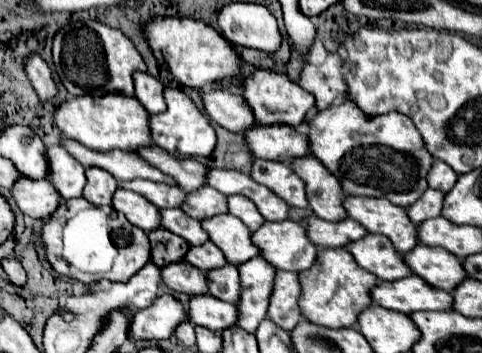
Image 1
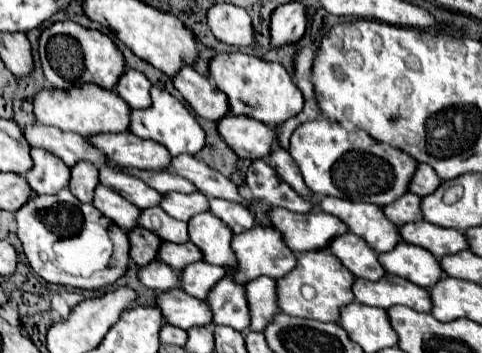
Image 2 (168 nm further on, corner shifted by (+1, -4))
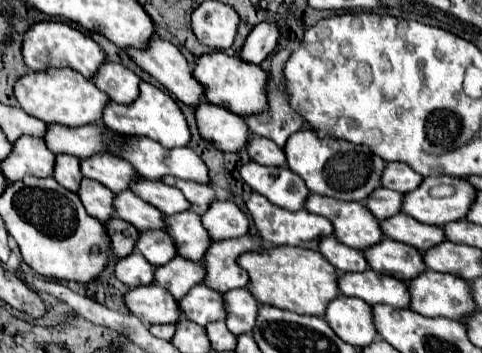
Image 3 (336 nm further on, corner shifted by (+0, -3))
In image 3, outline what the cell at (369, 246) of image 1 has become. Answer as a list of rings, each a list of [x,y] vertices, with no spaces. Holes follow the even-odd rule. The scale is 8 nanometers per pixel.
[[[327,236],[319,240],[319,252],[331,262],[339,272],[363,272],[367,270],[367,262],[363,252],[341,244],[335,236]]]

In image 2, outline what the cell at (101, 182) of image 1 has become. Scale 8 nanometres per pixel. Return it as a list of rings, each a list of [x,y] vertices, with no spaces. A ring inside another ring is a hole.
[[[80,161],[80,163],[76,163],[72,167],[72,179],[70,179],[68,189],[80,201],[92,203],[92,193],[94,193],[98,183],[100,183],[98,169],[92,163],[88,163],[88,161]]]

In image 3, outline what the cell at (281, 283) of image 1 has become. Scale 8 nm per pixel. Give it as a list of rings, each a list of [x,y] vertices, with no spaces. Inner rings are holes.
[[[237,288],[237,290],[225,292],[223,296],[225,296],[225,312],[227,312],[225,324],[229,332],[233,334],[251,332],[259,310],[259,304],[251,296],[251,292],[247,288]]]

